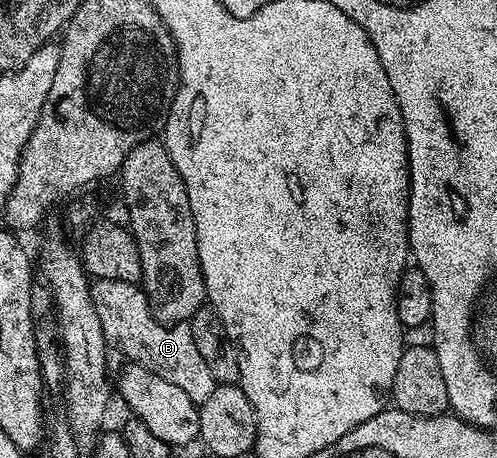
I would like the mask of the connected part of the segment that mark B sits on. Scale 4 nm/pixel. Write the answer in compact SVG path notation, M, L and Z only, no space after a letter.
M95 280L90 285L91 301L95 304L97 318L101 318L101 330L108 345L127 355L133 364L140 364L153 374L161 374L173 386L185 390L195 404L201 405L217 387L205 358L197 351L197 342L193 342L190 323L162 324L147 304L147 293L139 284L113 282L112 280Z

